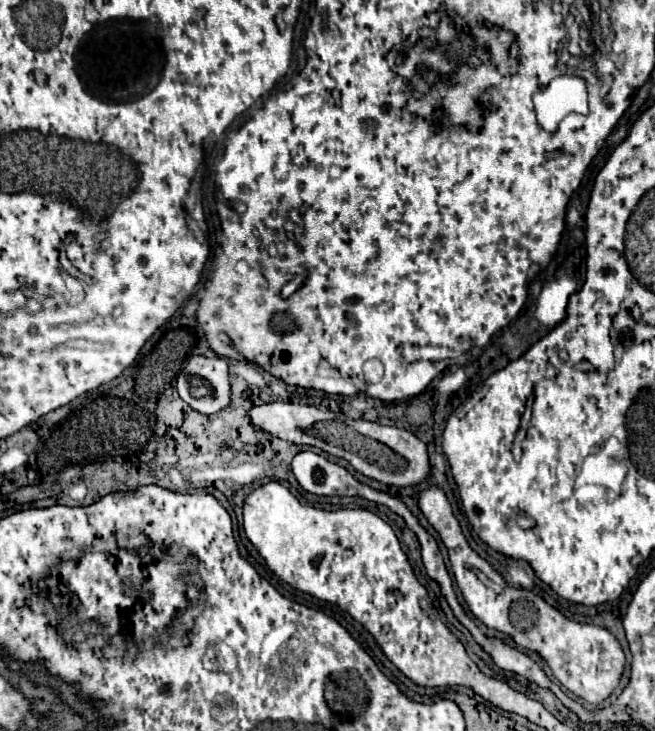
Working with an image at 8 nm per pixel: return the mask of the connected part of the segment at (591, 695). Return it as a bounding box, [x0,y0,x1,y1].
[418,486,626,704]

